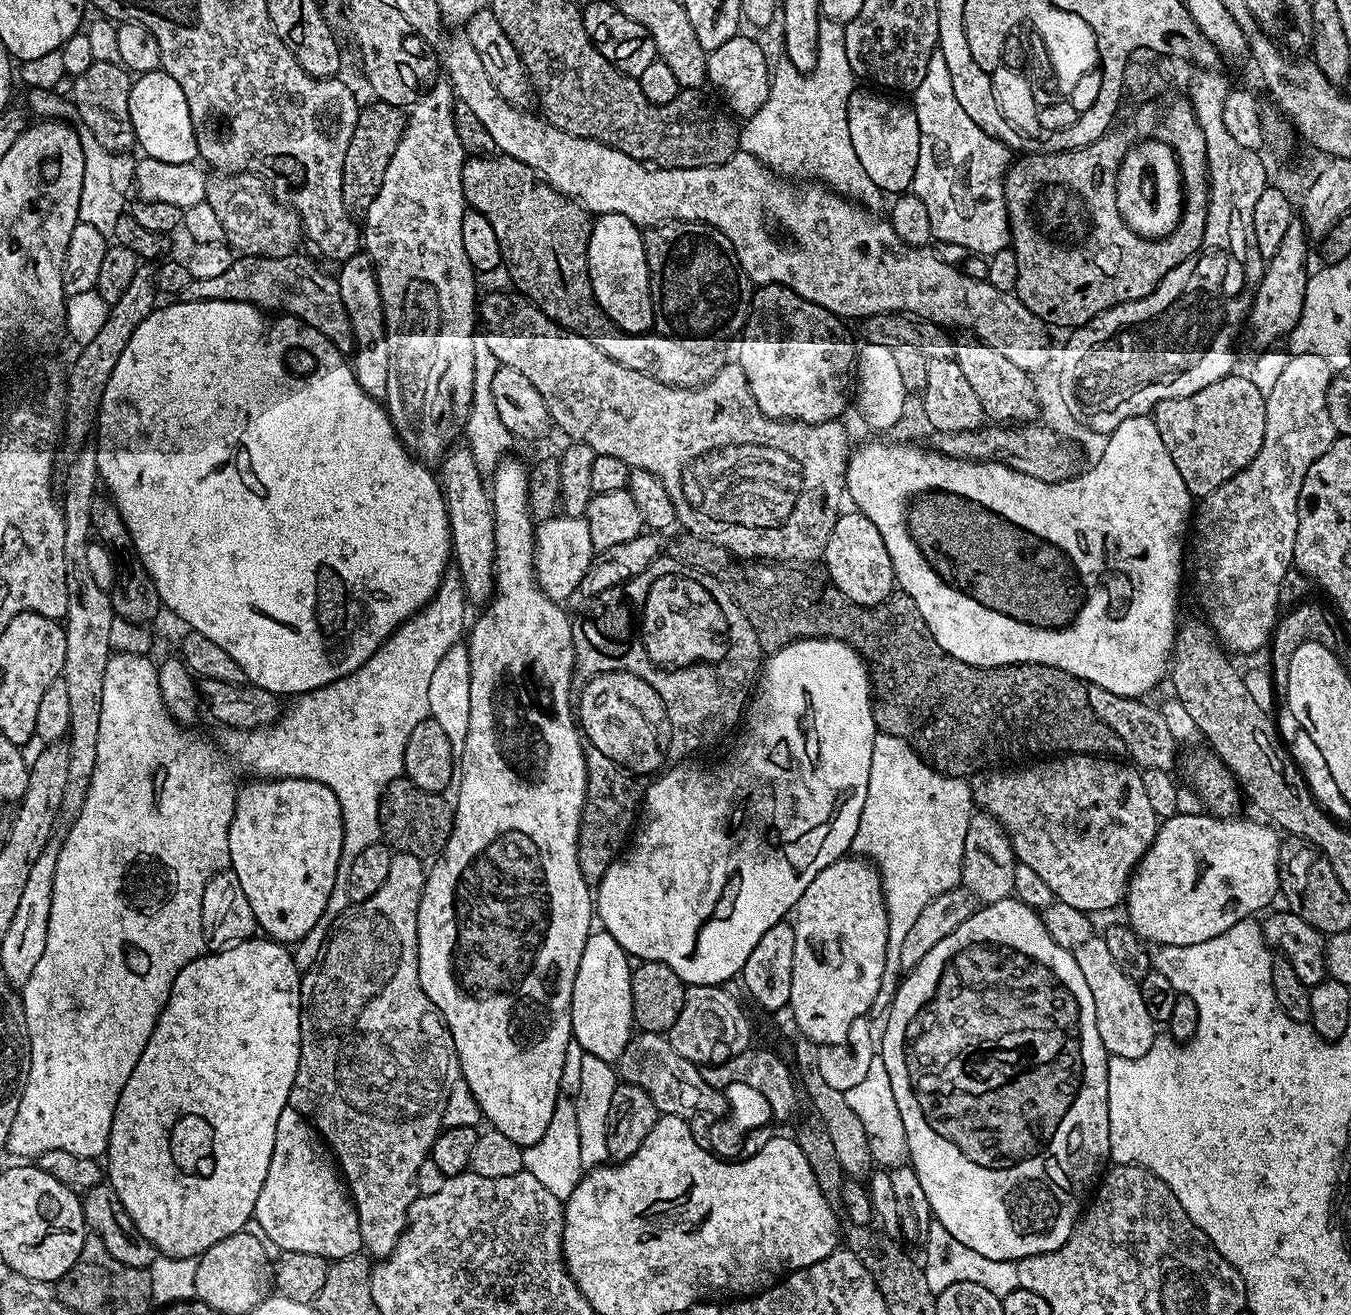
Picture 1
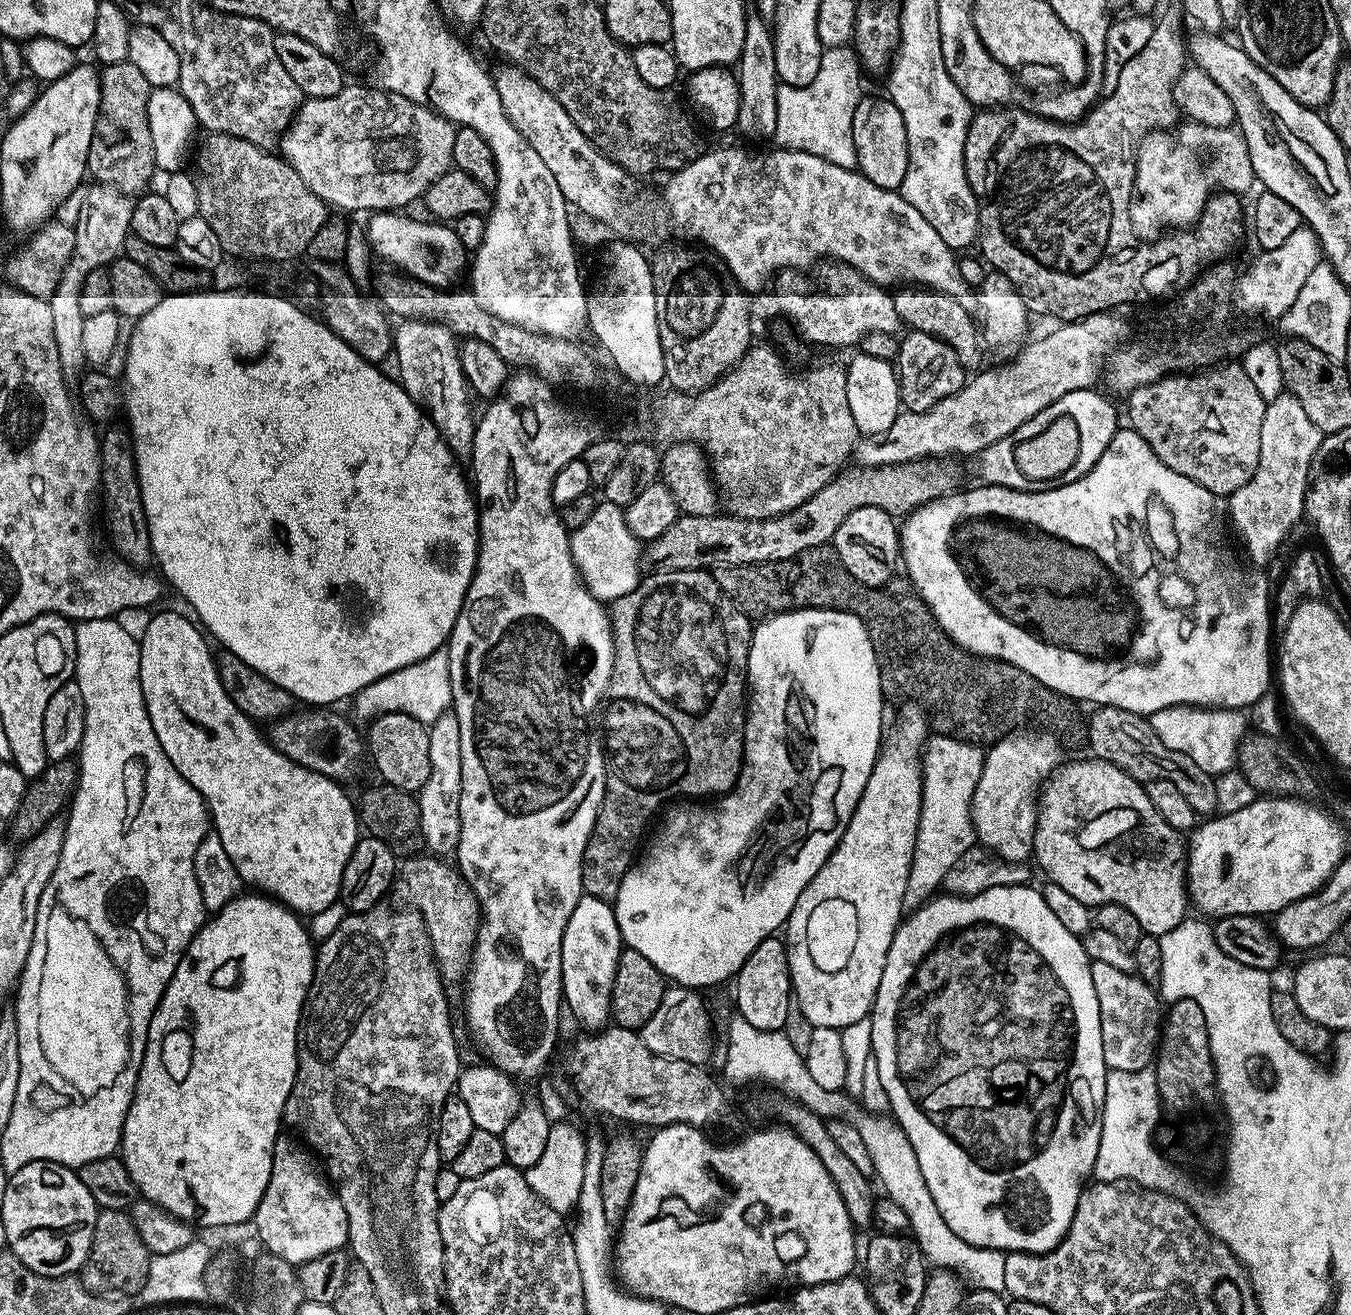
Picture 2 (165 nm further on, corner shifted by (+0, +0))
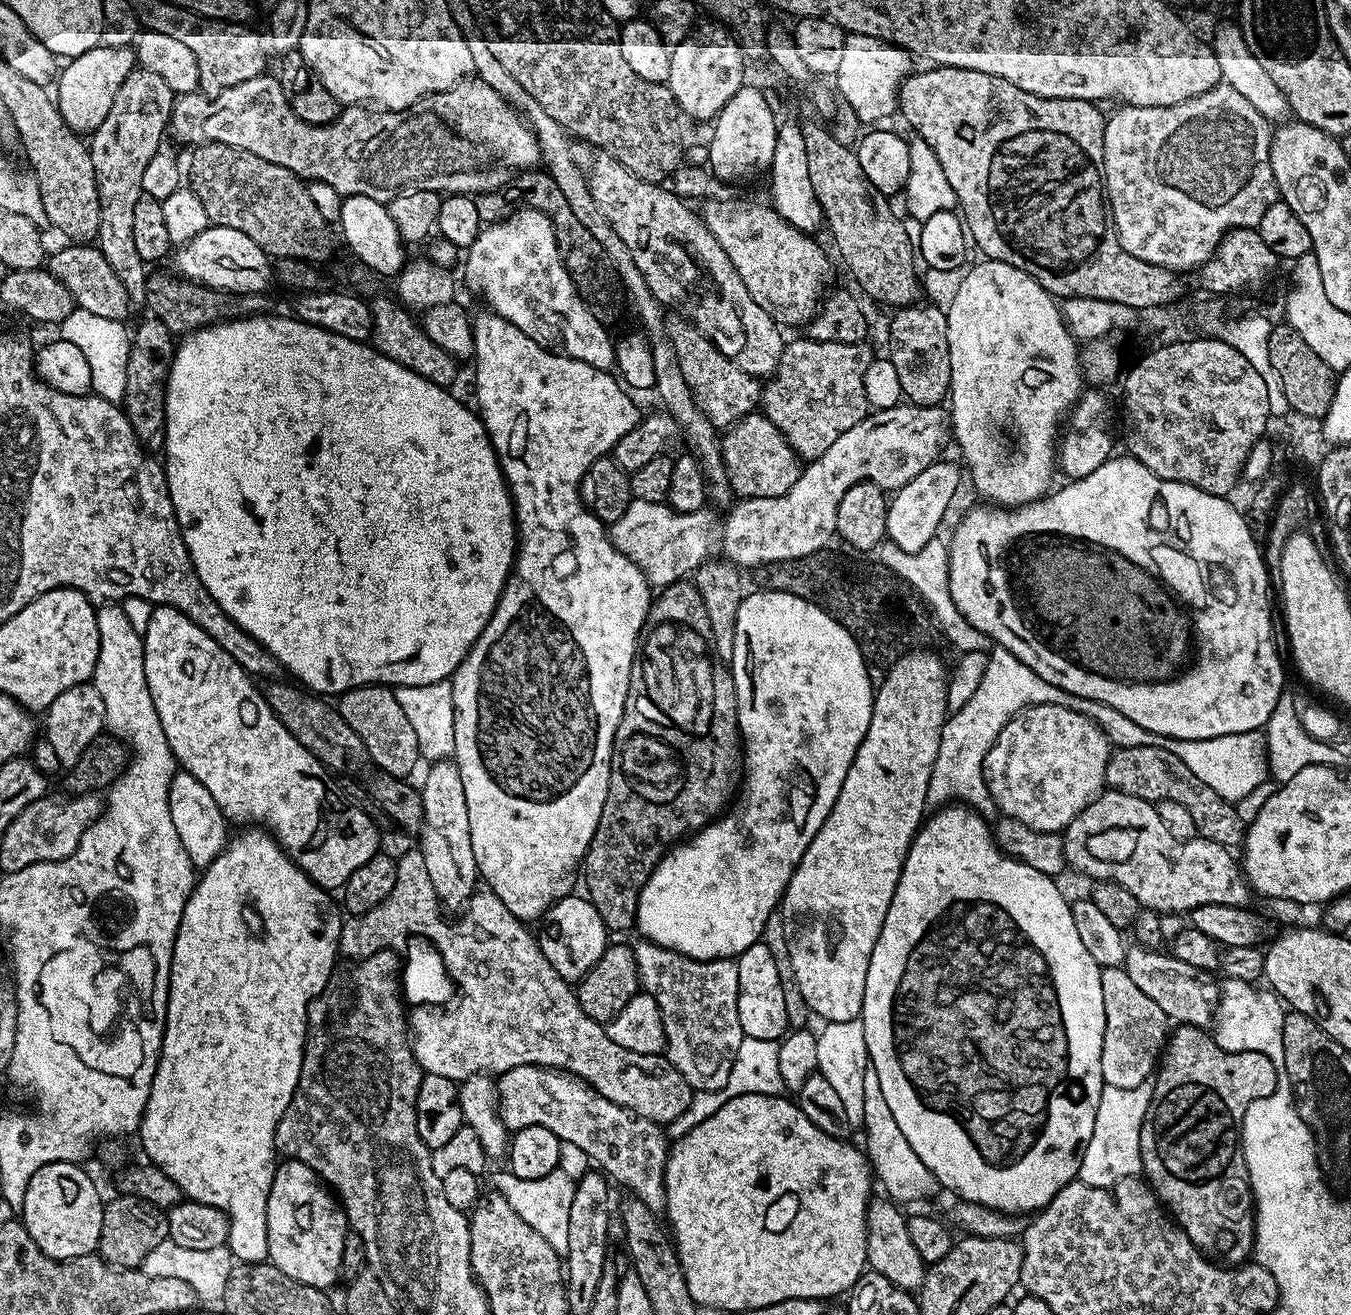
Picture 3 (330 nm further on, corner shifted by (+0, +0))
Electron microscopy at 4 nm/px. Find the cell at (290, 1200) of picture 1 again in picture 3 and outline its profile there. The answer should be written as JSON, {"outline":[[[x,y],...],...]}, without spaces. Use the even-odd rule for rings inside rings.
{"outline":[[[285,1159],[279,1165],[274,1174],[274,1182],[270,1186],[270,1198],[268,1199],[268,1209],[266,1210],[266,1230],[268,1231],[268,1260],[274,1267],[282,1270],[282,1273],[289,1275],[290,1278],[296,1279],[306,1286],[318,1287],[321,1289],[331,1289],[331,1284],[342,1276],[342,1246],[344,1245],[344,1237],[348,1235],[350,1229],[348,1227],[348,1218],[344,1215],[344,1209],[341,1201],[322,1183],[319,1176],[310,1166],[306,1166],[300,1160]]]}

